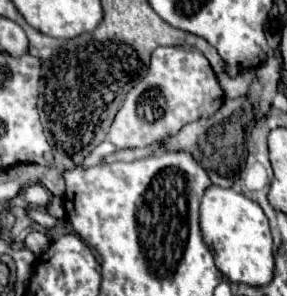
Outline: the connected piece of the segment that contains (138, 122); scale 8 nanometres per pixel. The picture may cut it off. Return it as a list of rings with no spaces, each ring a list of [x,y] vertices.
[[[180,46],[156,48],[152,52],[152,64],[146,78],[128,92],[122,108],[118,110],[108,132],[108,142],[116,148],[150,146],[170,134],[176,134],[188,122],[210,118],[220,110],[222,102],[224,92],[204,54],[198,50],[184,50]]]

